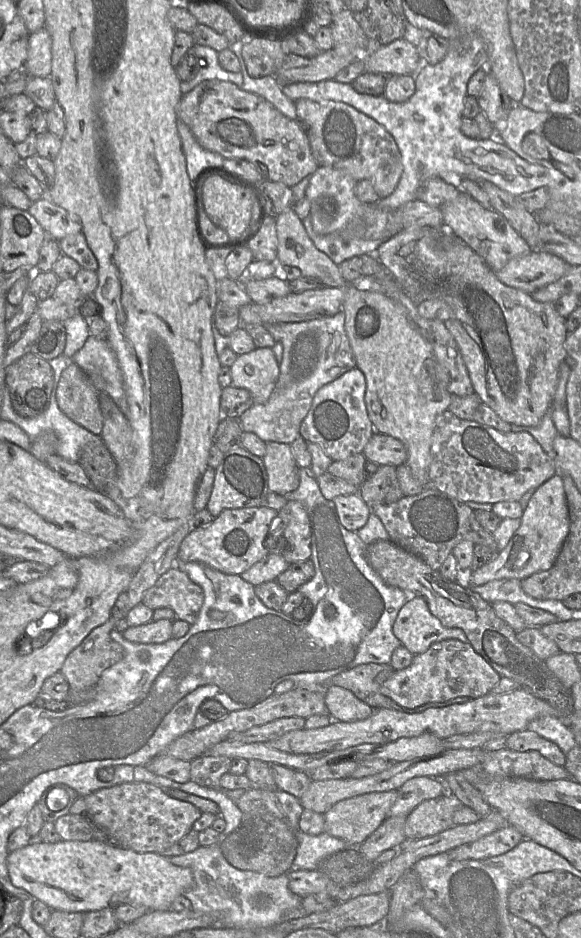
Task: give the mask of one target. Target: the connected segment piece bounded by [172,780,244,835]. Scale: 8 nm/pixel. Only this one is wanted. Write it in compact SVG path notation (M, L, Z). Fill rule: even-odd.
M172 780L172 783L174 783L174 788L212 800L218 805L220 816L226 821L226 828L222 834L231 834L240 826L244 812L237 807L236 803L226 795L222 788L204 787L190 780L186 783L177 783Z

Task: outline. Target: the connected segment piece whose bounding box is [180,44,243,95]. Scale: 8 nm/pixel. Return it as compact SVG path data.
M195 44L194 53L200 62L200 68L195 77L189 81L181 81L180 89L182 94L193 90L197 85L206 80L219 80L231 82L239 88L243 84L242 73L231 73L224 70L218 61L218 52L210 47Z

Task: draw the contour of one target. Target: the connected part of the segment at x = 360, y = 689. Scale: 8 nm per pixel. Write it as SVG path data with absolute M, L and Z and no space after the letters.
M362 664L332 677L324 687L340 686L353 692L361 701L373 709L394 709L406 713L418 713L427 708L441 708L463 704L474 698L457 697L445 701L427 703L414 709L406 709L384 695L382 684L394 673L389 664Z

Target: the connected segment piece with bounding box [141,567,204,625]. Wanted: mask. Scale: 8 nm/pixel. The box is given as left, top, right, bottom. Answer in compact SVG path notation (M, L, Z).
M173 567L146 591L141 603L152 610L170 608L177 619L193 625L204 603L204 592L185 572Z

